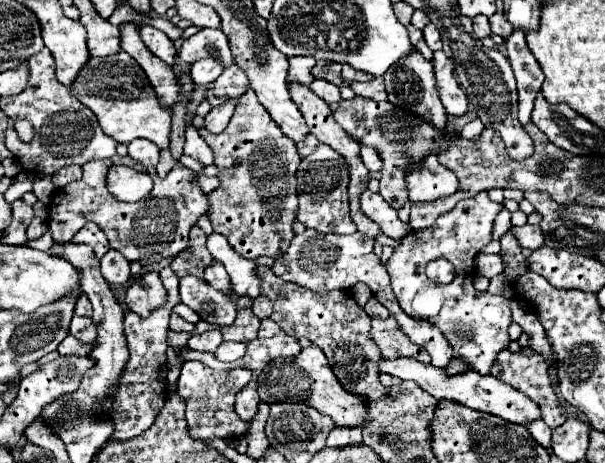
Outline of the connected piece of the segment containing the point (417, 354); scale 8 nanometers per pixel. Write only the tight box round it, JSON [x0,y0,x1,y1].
[371,314,431,364]

